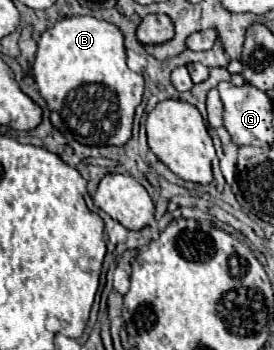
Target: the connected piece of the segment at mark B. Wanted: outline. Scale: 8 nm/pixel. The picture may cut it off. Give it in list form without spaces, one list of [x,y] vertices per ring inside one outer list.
[[[66,17],[38,39],[34,79],[48,103],[52,125],[82,145],[124,145],[132,137],[134,109],[142,101],[144,79],[126,67],[122,31],[94,17]]]

